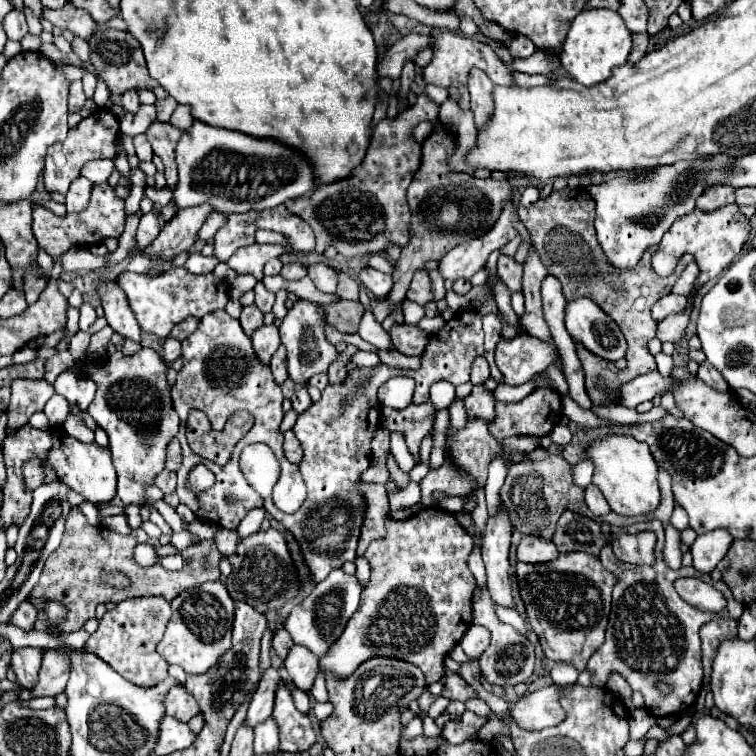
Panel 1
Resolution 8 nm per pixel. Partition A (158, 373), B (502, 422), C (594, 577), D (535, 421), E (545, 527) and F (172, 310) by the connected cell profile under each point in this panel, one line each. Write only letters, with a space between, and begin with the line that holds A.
A
B D
C
E
F

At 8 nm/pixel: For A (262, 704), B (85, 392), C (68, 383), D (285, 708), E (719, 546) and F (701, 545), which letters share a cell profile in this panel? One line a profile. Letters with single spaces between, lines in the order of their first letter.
A
B C
D
E F

